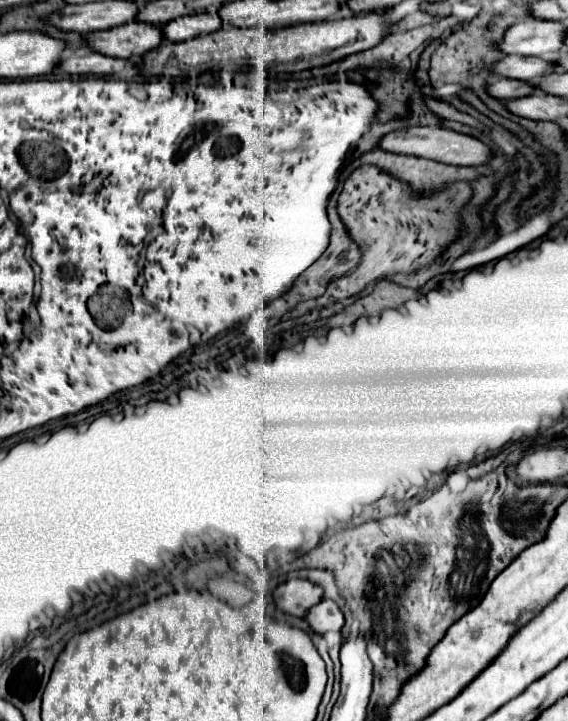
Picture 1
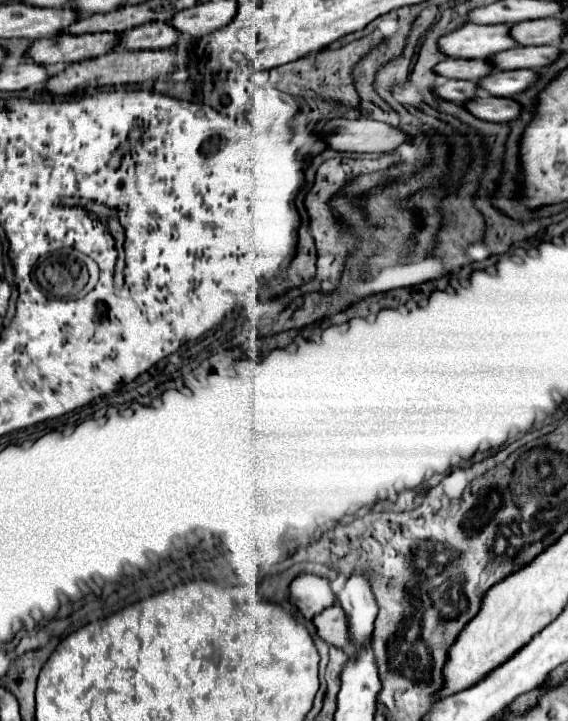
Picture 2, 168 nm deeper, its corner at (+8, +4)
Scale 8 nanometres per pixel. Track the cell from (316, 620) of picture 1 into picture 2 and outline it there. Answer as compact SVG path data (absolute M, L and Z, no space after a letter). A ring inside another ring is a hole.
M339 605L329 607L329 611L323 611L319 617L313 619L317 633L323 641L337 649L347 649L349 635L347 635L347 615L343 615L343 609Z

